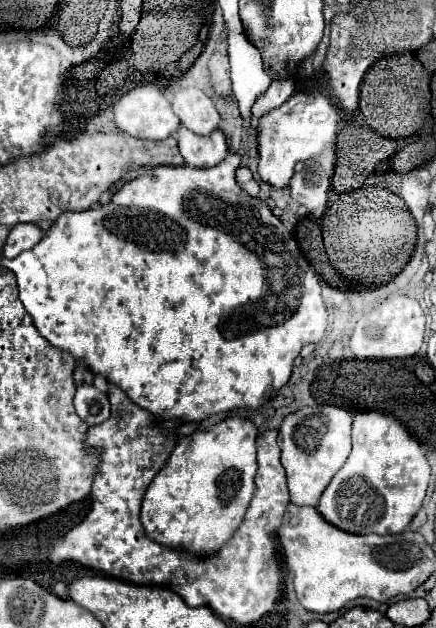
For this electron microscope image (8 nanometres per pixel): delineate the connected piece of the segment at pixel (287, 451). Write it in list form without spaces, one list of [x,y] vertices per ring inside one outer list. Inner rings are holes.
[[[303,406],[283,418],[279,428],[281,464],[287,472],[291,502],[297,506],[317,506],[323,490],[343,466],[351,450],[353,412],[339,406]]]

